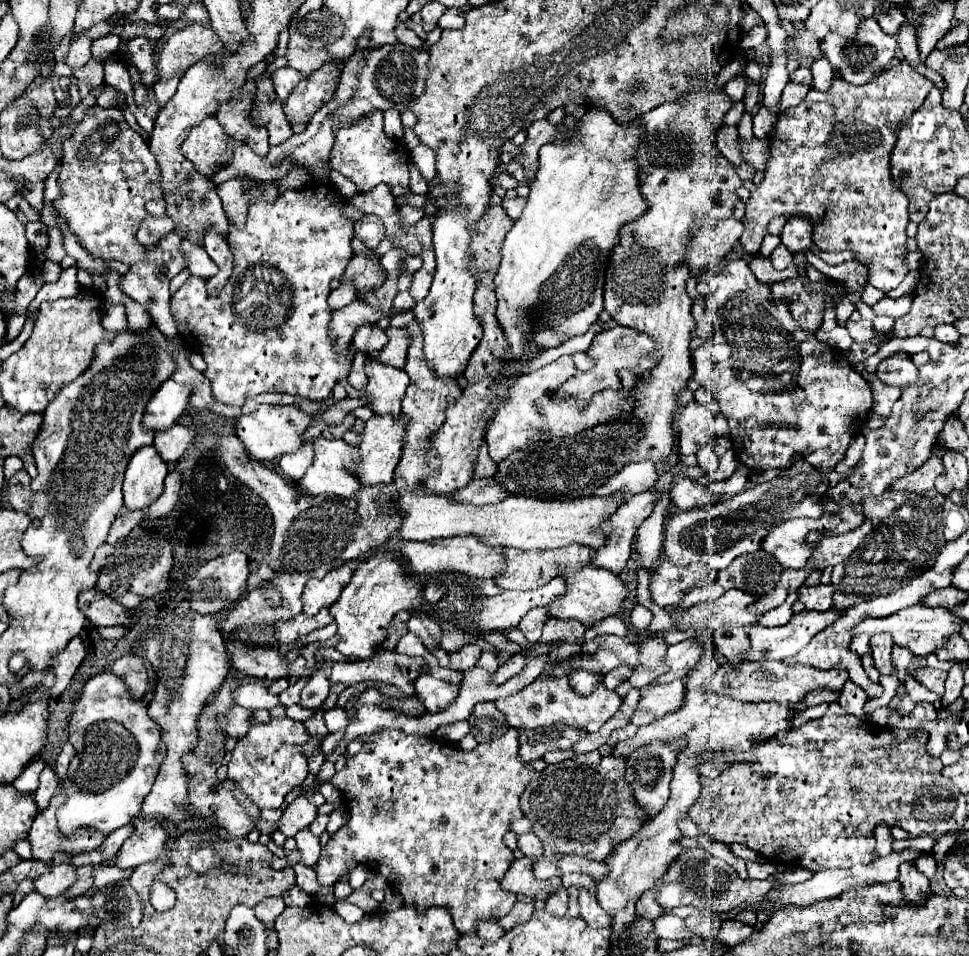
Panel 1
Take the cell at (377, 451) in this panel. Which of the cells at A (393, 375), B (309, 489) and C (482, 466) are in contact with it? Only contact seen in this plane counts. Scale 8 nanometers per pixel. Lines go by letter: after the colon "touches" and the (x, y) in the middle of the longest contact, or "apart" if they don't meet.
A: touches (388, 414)
B: touches (347, 464)
C: apart

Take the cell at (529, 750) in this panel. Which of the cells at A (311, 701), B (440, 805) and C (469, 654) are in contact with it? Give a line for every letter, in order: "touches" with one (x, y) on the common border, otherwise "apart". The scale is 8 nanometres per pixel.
A: apart
B: touches (518, 752)
C: apart

